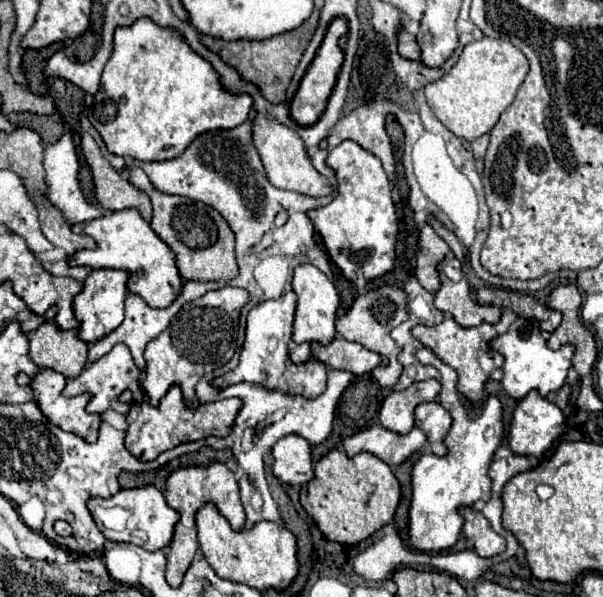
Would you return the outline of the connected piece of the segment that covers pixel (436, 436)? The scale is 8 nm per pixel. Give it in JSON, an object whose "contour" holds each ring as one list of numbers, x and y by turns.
{"contour":[[425,402,415,408,415,426,427,434,431,450,437,456,445,456,447,452,443,438,449,432,451,422,451,414,439,402]]}

